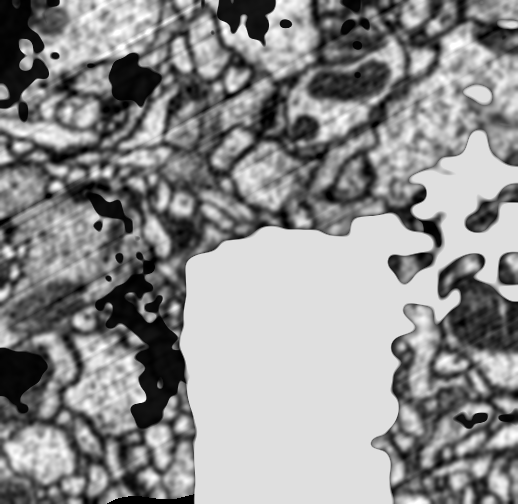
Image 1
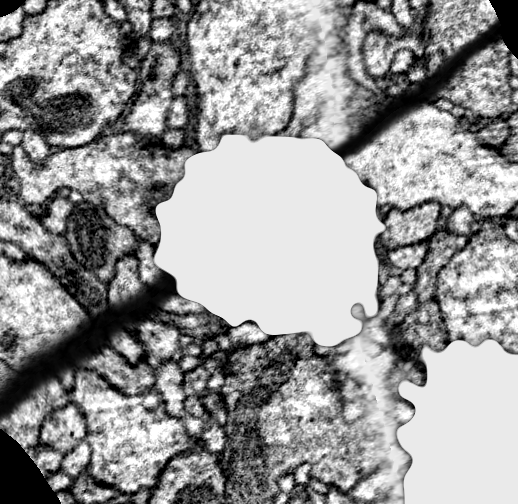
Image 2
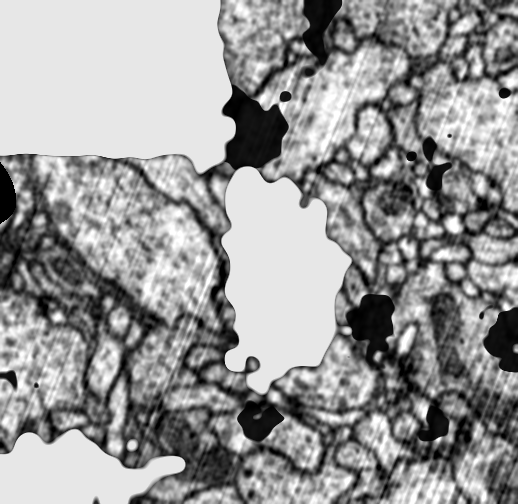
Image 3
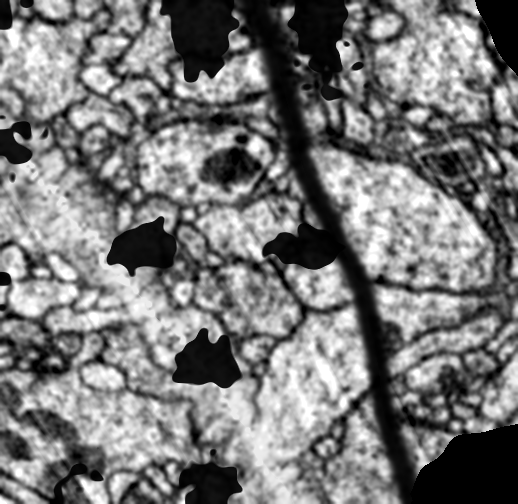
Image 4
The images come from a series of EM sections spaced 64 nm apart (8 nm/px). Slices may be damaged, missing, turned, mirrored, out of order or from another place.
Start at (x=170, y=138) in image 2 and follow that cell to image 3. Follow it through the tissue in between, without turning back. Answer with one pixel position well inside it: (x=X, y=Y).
(x=133, y=337)

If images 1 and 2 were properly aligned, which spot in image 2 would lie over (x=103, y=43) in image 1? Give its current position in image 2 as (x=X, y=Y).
(x=464, y=325)

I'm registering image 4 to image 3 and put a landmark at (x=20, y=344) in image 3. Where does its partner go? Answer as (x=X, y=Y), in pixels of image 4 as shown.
(x=449, y=76)

